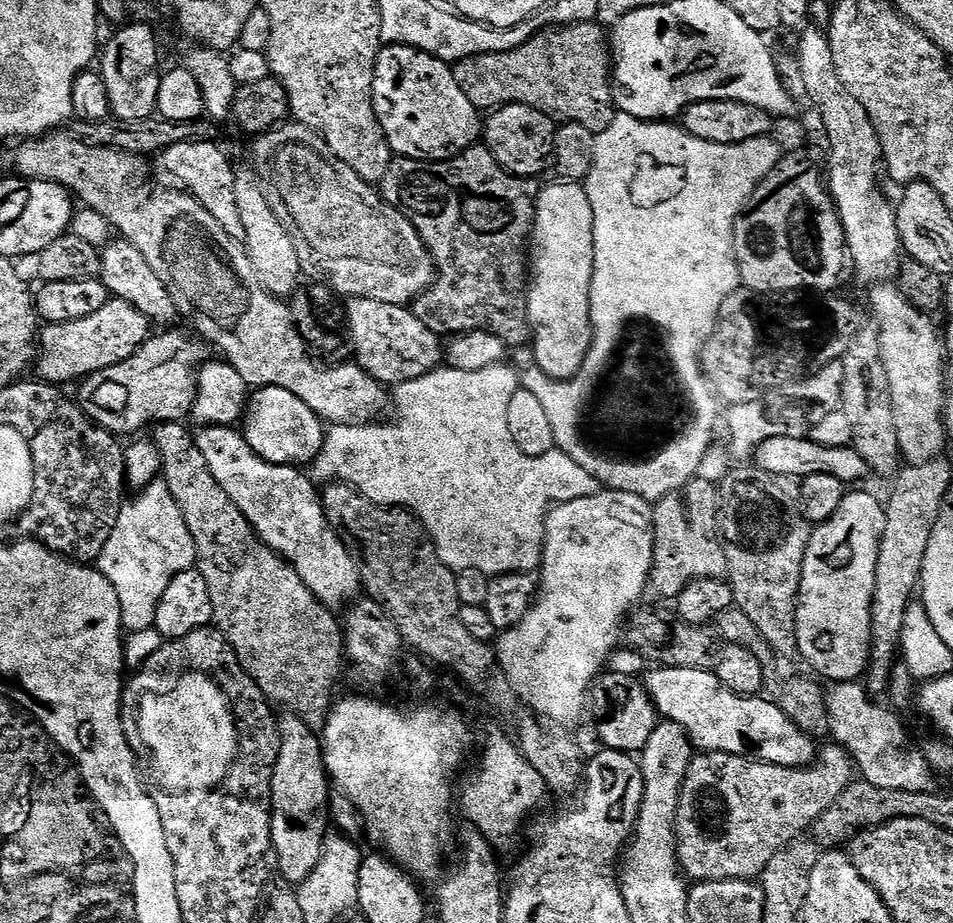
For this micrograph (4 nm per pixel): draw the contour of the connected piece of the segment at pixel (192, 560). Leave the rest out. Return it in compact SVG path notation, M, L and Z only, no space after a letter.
M157 478L145 488L139 489L136 496L127 501L118 514L118 522L114 522L114 530L102 550L98 567L100 573L114 586L120 603L120 617L124 623L124 632L137 632L153 627L156 622L158 602L162 602L162 594L166 594L166 586L174 582L178 574L189 571L196 564L196 547L194 538L186 526L186 518L182 518L182 510L178 510L178 502L174 502L174 494L170 494L170 486L162 478Z

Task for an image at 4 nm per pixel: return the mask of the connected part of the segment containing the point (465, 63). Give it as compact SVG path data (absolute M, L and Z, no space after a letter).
M589 22L546 28L514 50L462 58L451 69L454 82L462 86L462 94L470 98L477 110L521 104L546 114L553 122L576 124L589 133L599 134L614 116L612 66L605 29Z

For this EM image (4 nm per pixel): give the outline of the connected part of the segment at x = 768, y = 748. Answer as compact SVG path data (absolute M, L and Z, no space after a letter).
M659 666L651 669L652 673L646 676L646 687L650 698L654 702L657 713L665 720L673 720L678 726L682 726L682 730L686 730L686 734L692 740L693 749L700 752L725 752L726 754L734 754L735 756L747 756L754 760L762 760L765 764L777 764L778 766L786 766L787 768L807 768L809 764L815 761L818 755L817 745L812 745L809 737L801 728L790 719L782 709L779 703L764 700L763 695L759 696L739 696L734 694L728 688L721 685L720 679L716 676L715 671L706 668L661 668Z

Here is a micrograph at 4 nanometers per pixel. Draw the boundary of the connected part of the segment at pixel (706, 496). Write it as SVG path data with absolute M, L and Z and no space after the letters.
M699 478L690 481L686 486L682 486L678 490L674 490L674 494L666 494L666 498L655 501L652 510L652 533L654 534L654 542L652 543L652 575L650 577L650 588L657 592L660 596L665 596L665 601L675 601L678 594L682 594L682 590L686 590L686 586L690 586L690 582L701 580L702 578L710 578L718 580L727 577L728 574L728 550L724 547L724 541L721 537L718 527L718 488L717 485L706 482Z

